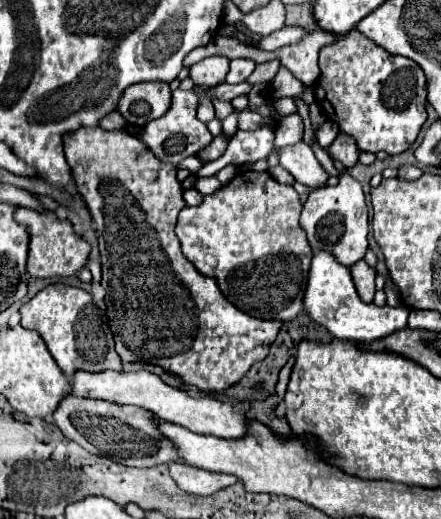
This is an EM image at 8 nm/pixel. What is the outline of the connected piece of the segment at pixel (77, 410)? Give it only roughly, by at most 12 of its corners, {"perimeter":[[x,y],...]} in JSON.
{"perimeter":[[66,396],[62,434],[126,466],[178,460],[138,406]]}

